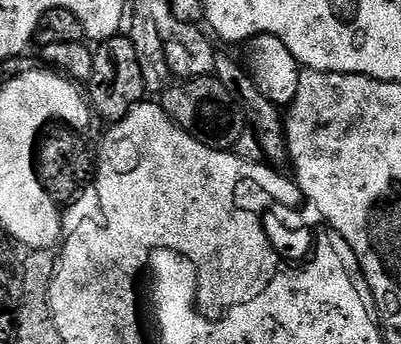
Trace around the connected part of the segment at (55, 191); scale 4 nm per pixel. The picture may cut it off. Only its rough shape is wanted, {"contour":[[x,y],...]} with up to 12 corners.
{"contour":[[41,122],[30,170],[58,208],[97,186],[105,130]]}

